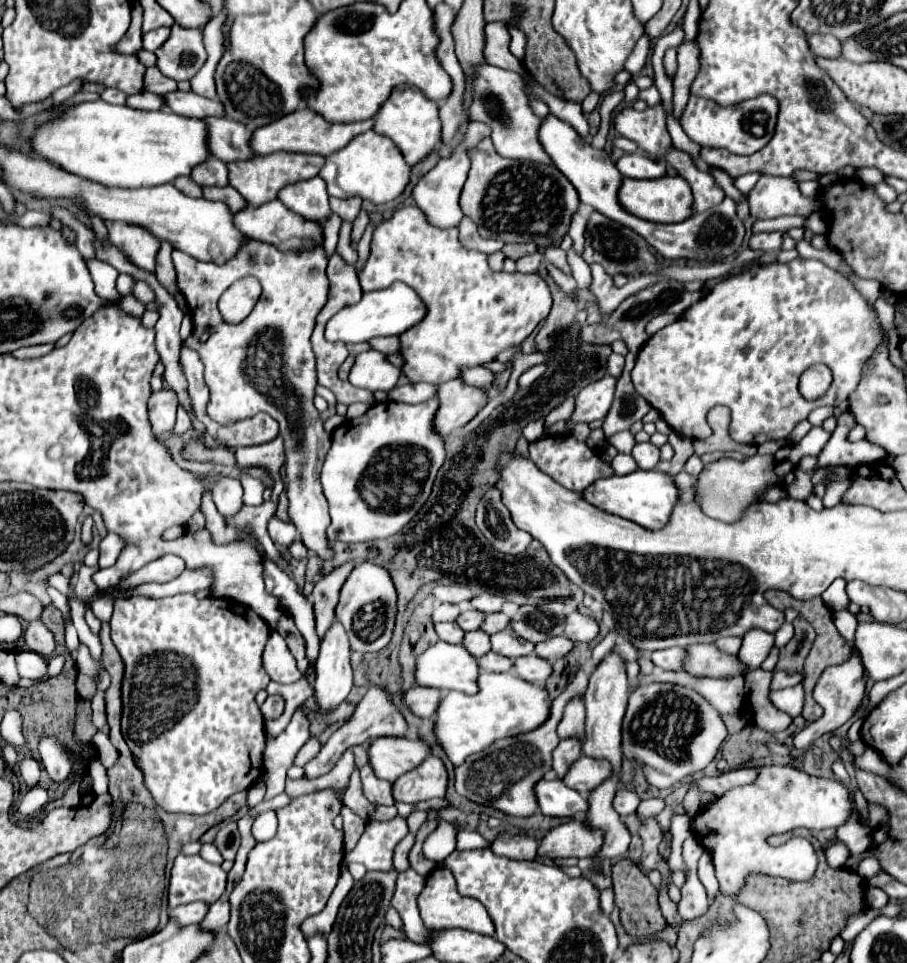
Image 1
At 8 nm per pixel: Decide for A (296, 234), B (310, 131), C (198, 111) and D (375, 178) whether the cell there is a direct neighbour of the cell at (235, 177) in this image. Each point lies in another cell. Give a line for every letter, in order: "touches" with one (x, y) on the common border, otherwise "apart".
A: touches (261, 204)
B: touches (292, 152)
C: apart
D: touches (322, 166)

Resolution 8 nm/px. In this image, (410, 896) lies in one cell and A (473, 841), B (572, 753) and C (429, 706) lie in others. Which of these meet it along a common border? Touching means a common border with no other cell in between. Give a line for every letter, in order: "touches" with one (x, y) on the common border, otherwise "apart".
A: apart
B: apart
C: apart

